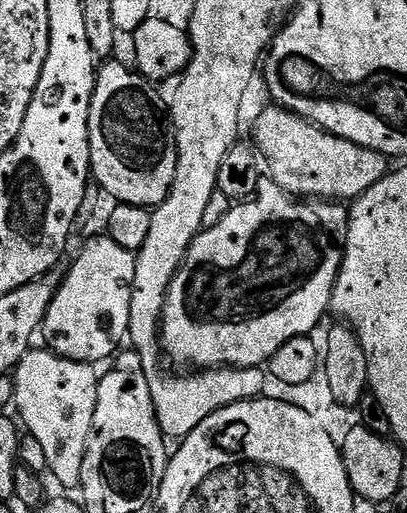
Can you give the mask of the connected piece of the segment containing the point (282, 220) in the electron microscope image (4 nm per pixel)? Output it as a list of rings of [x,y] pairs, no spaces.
[[[268,184],[255,196],[239,204],[233,205],[228,213],[222,216],[222,220],[218,220],[218,224],[201,229],[200,233],[196,235],[195,240],[193,240],[188,249],[188,255],[184,257],[184,262],[180,266],[180,271],[176,273],[176,279],[169,284],[168,293],[164,295],[164,309],[162,311],[162,350],[166,355],[166,358],[169,358],[172,362],[177,362],[180,366],[192,366],[188,368],[195,368],[200,372],[212,372],[217,368],[220,368],[216,366],[248,366],[247,368],[260,368],[265,364],[268,364],[287,341],[311,335],[313,333],[311,330],[323,320],[324,313],[326,313],[327,310],[330,310],[330,307],[332,306],[332,291],[336,288],[336,275],[339,274],[340,263],[344,260],[344,244],[348,240],[348,210],[345,209],[345,207],[342,208],[340,206],[343,205],[337,204],[332,200],[297,200],[293,195],[287,194],[285,190],[281,190],[279,186]]]

